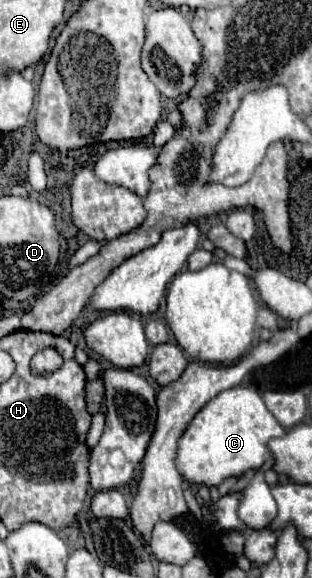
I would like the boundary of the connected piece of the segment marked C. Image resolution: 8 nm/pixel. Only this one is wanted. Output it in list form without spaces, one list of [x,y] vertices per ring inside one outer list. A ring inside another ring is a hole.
[[[232,387],[210,399],[192,419],[178,443],[176,463],[188,483],[220,485],[230,475],[242,475],[248,469],[260,469],[270,459],[268,441],[284,435],[286,429],[266,409],[254,387]]]

